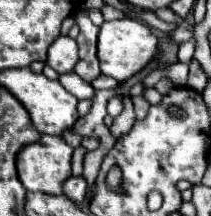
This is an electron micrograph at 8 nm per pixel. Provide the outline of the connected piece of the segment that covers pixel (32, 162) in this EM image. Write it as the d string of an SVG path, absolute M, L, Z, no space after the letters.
M40 135L36 143L24 145L16 155L16 169L28 191L62 195L62 183L70 177L74 149L54 135Z

